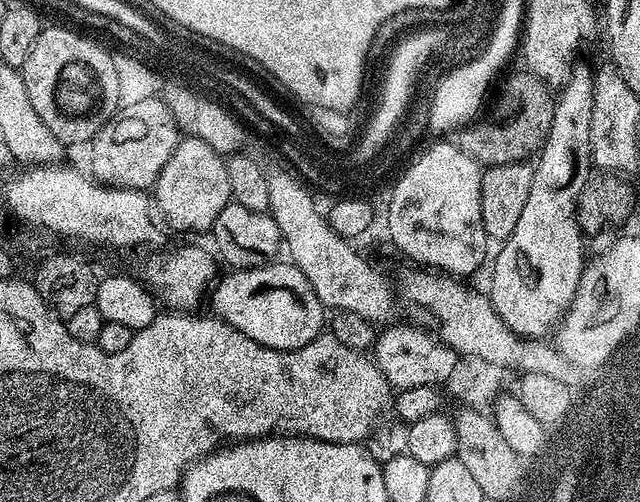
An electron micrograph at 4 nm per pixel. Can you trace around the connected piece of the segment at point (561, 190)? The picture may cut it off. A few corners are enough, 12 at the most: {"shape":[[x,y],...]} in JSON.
{"shape":[[592,66],[558,90],[489,296],[518,337],[571,306],[593,176]]}

